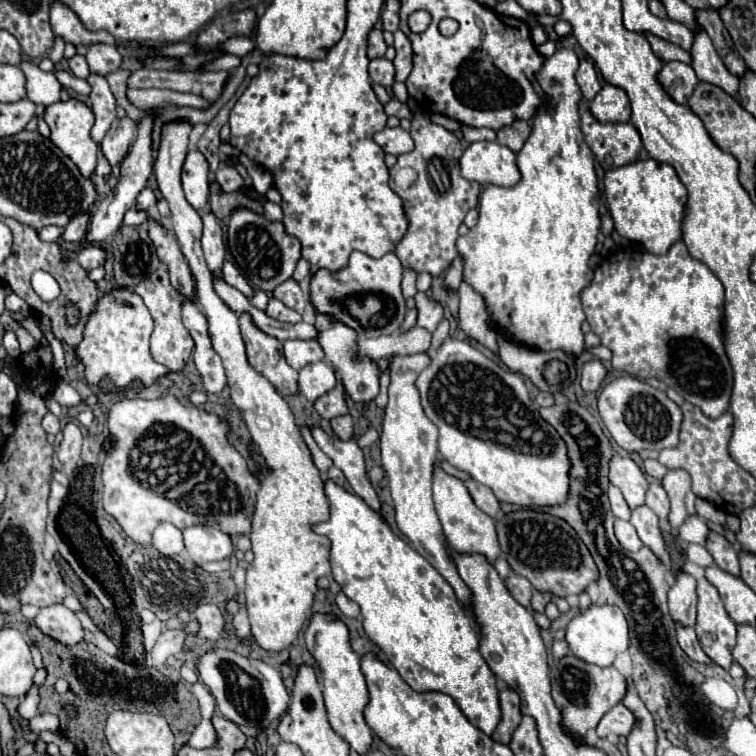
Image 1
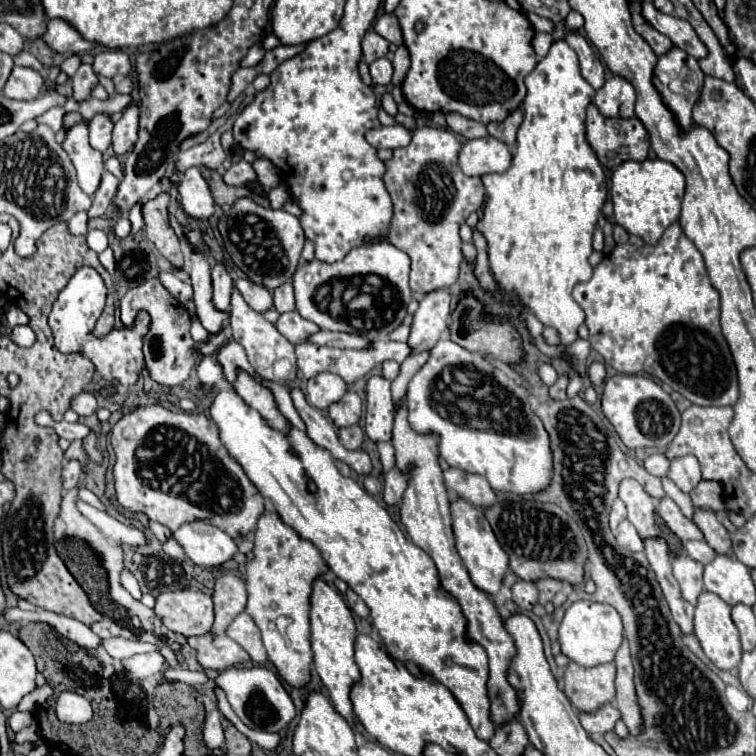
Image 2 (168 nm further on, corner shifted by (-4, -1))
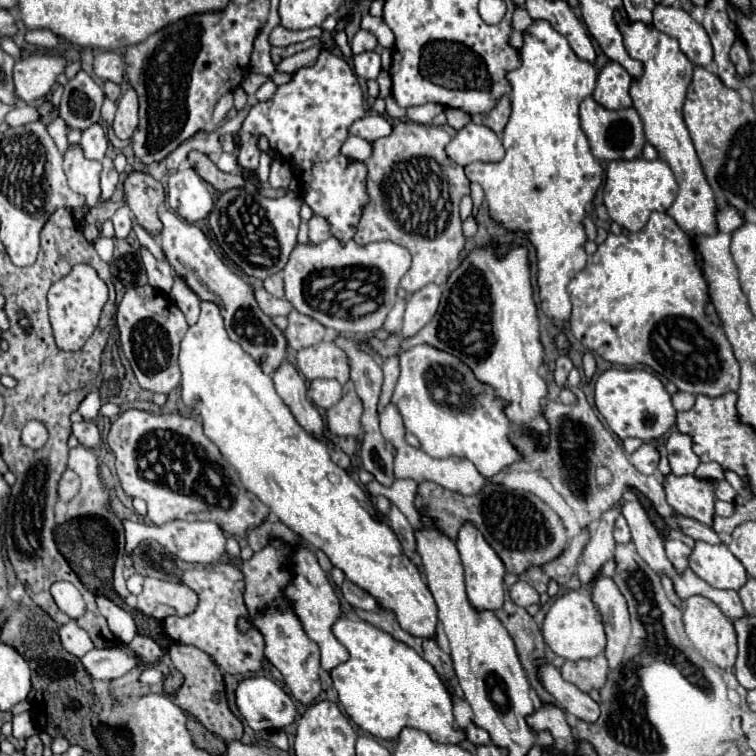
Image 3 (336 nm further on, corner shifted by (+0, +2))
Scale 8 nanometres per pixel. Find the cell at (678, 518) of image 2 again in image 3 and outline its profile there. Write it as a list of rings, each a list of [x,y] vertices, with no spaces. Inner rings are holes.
[[[685,518],[679,522],[679,528],[683,530],[683,534],[691,536],[693,540],[703,540],[703,542],[709,542],[709,544],[721,544],[717,532],[693,518]]]

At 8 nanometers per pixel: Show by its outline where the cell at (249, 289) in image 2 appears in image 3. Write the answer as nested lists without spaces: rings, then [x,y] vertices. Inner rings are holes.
[[[257,288],[257,290],[255,290],[255,298],[257,298],[261,310],[263,310],[267,316],[287,316],[287,314],[293,310],[293,306],[291,306],[287,300],[275,298],[275,296],[267,294],[263,288]]]

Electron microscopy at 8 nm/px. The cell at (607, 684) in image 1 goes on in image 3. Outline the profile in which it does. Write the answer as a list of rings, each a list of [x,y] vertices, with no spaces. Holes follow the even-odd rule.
[[[603,654],[589,658],[589,660],[577,660],[577,662],[567,660],[561,666],[561,676],[567,682],[575,684],[585,694],[589,694],[591,690],[603,688],[605,680],[607,680],[607,672],[609,672],[607,658]]]

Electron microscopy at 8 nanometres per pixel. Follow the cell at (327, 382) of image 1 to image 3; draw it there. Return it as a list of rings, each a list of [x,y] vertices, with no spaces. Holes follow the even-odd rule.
[[[313,380],[309,386],[309,398],[315,406],[329,410],[341,400],[341,384],[337,380]]]

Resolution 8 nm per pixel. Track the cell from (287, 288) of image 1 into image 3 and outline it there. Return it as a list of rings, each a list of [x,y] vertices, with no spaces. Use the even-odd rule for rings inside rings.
[[[281,274],[269,276],[267,280],[263,280],[263,286],[265,286],[265,290],[267,290],[271,296],[283,298],[283,276],[281,276]]]

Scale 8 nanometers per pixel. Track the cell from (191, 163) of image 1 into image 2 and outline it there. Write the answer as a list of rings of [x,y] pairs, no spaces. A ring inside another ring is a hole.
[[[189,167],[179,181],[179,199],[187,215],[195,219],[209,219],[215,213],[213,195],[207,187],[207,181],[201,175],[201,169]]]

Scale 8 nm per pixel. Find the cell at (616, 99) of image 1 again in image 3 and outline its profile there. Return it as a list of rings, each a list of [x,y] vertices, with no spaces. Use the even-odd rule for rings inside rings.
[[[607,62],[605,68],[599,72],[593,100],[609,110],[629,108],[631,106],[629,86],[631,86],[629,72],[617,62]]]

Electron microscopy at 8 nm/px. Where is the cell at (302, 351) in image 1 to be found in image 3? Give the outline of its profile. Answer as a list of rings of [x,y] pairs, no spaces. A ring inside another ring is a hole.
[[[319,342],[297,352],[297,366],[307,380],[333,378],[345,384],[349,380],[347,356],[333,342]]]

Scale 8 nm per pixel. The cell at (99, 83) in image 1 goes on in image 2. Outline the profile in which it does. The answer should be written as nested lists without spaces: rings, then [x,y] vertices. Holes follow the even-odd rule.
[[[97,113],[89,121],[89,139],[91,145],[99,151],[105,151],[111,145],[111,131],[113,131],[113,121],[109,113]]]

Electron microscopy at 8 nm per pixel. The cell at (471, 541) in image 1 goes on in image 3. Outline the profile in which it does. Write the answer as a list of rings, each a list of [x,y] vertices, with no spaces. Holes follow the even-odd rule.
[[[469,522],[463,524],[463,528],[459,530],[457,550],[459,550],[463,566],[465,566],[465,588],[467,588],[467,598],[471,602],[471,606],[479,612],[499,610],[503,606],[503,594],[505,594],[505,588],[503,588],[505,586],[503,584],[505,568],[503,568],[503,562],[499,560],[499,556],[495,554],[495,550],[483,540],[483,534]]]

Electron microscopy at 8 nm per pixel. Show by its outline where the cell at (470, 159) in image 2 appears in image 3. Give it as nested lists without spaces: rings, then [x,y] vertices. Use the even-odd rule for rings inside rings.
[[[469,122],[461,130],[457,130],[457,134],[447,144],[445,152],[453,162],[467,166],[477,160],[481,162],[501,160],[503,144],[501,138],[495,132],[491,132],[491,128]]]

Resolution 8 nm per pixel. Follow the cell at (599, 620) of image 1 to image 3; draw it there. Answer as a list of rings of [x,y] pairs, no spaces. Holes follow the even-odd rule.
[[[581,590],[565,592],[551,604],[551,608],[543,620],[541,632],[543,632],[545,644],[557,656],[563,656],[567,660],[595,658],[595,656],[603,654],[603,650],[605,650],[605,630],[603,630],[601,616],[599,616],[595,604],[591,602],[591,596]]]

